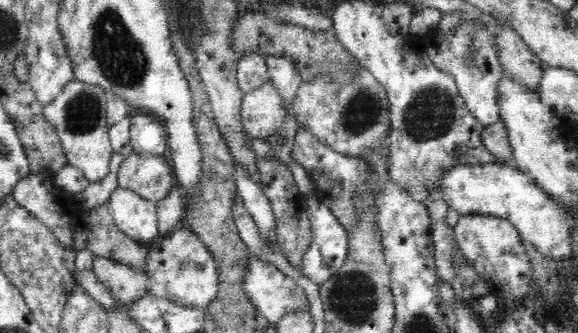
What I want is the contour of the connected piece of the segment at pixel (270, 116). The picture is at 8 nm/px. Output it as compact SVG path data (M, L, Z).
M271 81L244 94L241 122L250 137L267 139L274 136L286 119L284 100L278 98L276 86Z

